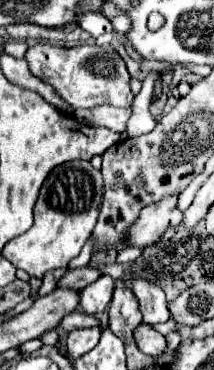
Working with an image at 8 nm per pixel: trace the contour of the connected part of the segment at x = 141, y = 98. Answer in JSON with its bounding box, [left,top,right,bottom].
[128,71,158,137]

